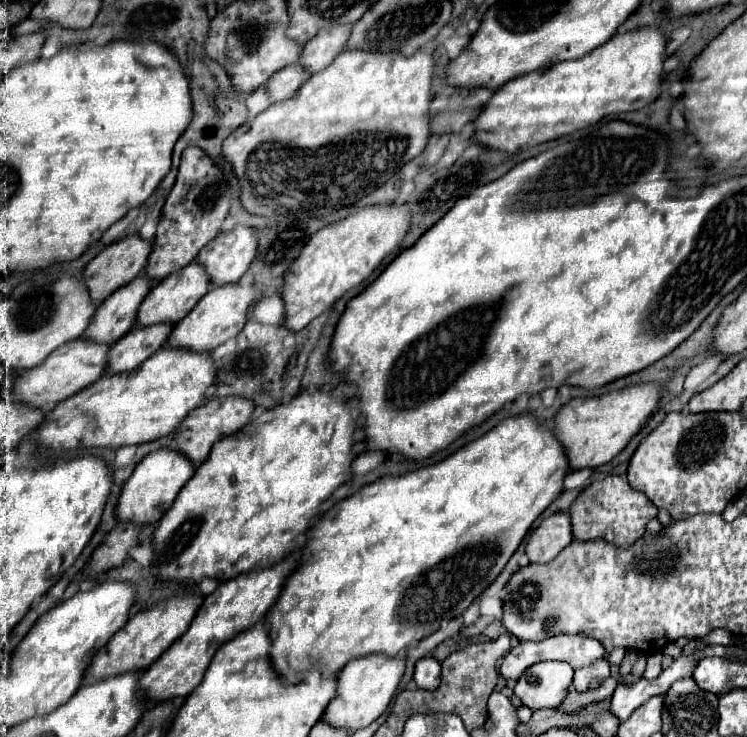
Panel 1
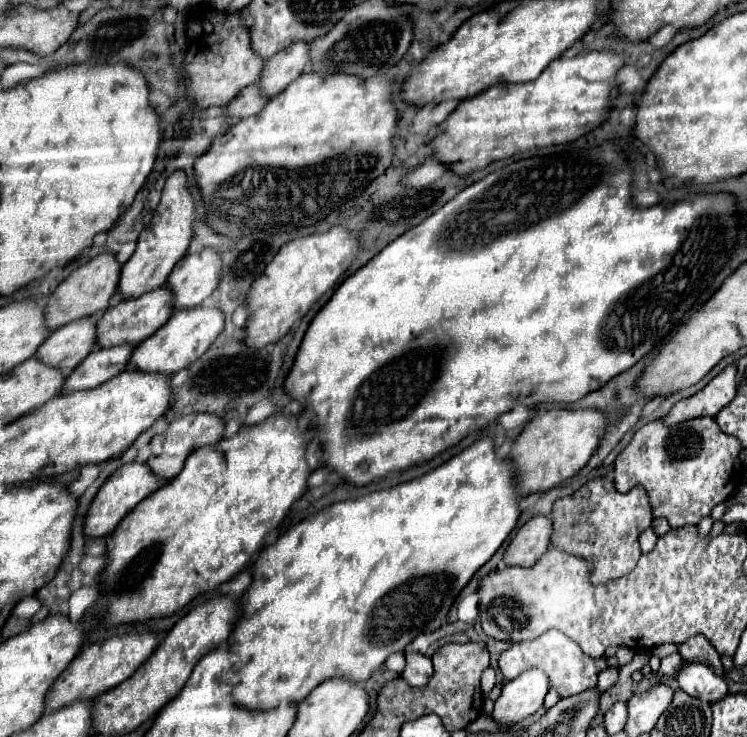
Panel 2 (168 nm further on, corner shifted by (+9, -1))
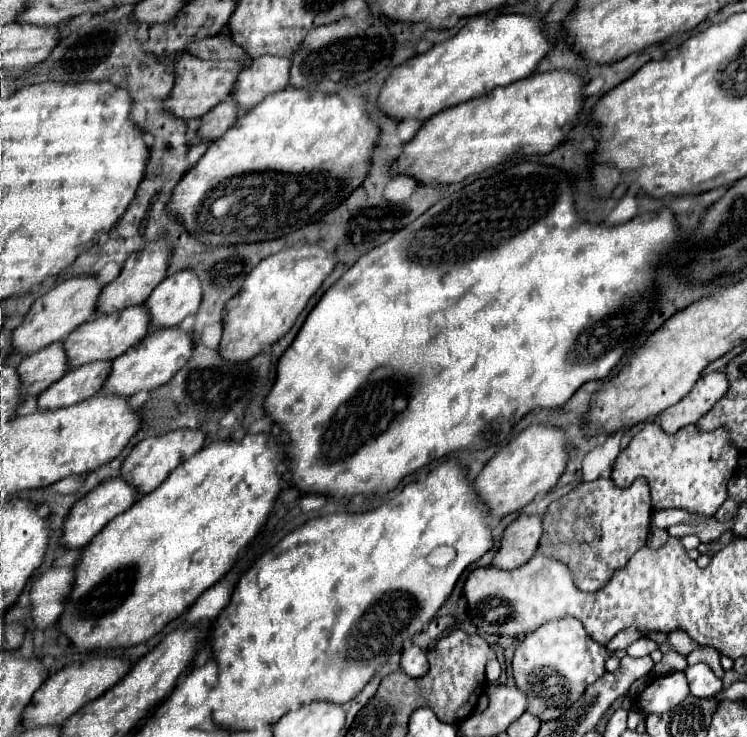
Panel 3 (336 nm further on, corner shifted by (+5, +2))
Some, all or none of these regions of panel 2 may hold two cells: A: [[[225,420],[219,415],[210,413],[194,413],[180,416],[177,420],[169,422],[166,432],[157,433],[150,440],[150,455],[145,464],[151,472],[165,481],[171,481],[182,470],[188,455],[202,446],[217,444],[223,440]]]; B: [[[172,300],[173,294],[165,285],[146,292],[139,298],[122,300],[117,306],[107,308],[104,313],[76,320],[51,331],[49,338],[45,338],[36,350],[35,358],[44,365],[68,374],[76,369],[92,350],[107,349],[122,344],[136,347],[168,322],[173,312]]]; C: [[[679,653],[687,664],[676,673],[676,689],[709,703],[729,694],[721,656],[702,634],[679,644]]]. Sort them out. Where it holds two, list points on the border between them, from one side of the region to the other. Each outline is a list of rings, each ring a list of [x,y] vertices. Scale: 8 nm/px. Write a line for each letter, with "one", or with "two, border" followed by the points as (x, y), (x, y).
A: one
B: two, border (98, 315), (95, 320), (94, 329), (95, 346), (97, 348)
C: two, border (687, 663), (703, 662), (722, 677)

